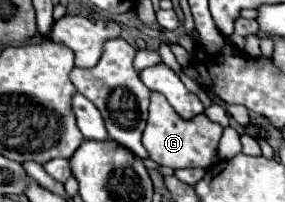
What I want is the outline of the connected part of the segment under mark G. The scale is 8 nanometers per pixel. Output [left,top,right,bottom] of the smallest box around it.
[142,92,224,168]

